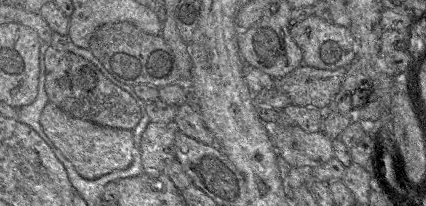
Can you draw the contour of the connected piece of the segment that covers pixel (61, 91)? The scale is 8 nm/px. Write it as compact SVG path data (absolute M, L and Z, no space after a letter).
M49 46L44 55L45 91L48 100L73 117L104 127L133 130L141 119L140 107L132 96L106 78L90 61Z

